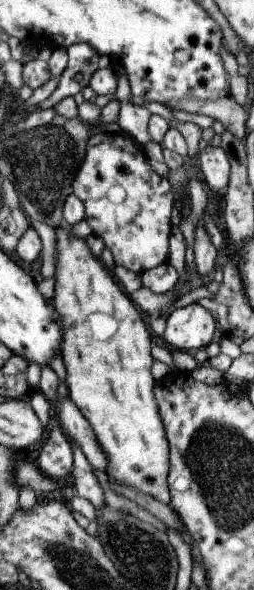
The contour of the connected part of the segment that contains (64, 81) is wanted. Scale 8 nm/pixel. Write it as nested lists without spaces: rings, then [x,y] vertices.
[[[84,42],[67,47],[67,64],[59,75],[56,89],[40,103],[40,109],[50,108],[66,96],[73,96],[88,86],[92,72],[97,68],[99,56],[95,49]]]

